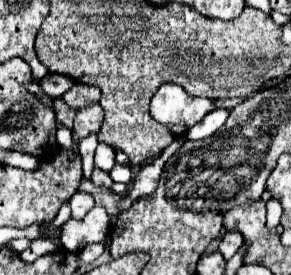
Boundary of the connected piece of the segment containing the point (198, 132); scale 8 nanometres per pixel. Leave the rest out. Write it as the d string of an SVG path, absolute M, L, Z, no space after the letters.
M214 109L212 113L208 113L200 123L196 123L188 133L186 139L188 141L198 141L198 139L206 139L210 135L214 135L228 119L228 109Z

